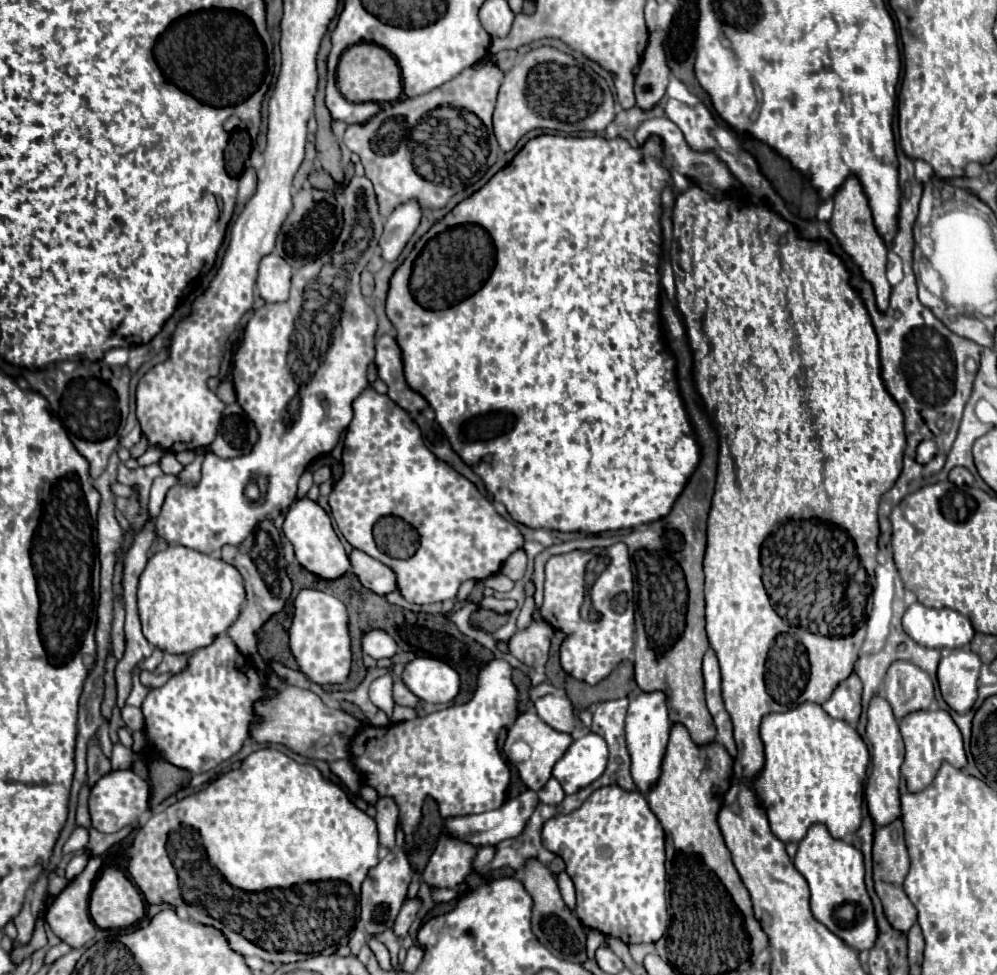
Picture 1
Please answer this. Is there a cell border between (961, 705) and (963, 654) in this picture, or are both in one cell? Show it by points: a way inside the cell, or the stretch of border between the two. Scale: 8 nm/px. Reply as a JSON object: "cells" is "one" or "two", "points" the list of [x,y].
{"cells":"one","points":[[968,696],[957,672]]}

